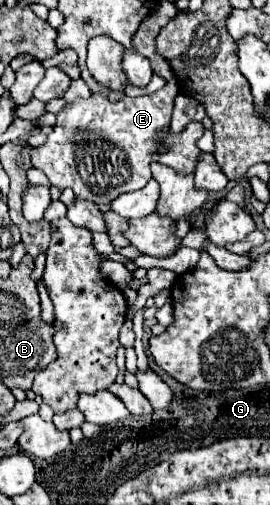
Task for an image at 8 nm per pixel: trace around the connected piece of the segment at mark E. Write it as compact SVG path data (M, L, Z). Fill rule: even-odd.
M175 79L167 81L163 89L149 93L149 95L139 95L139 97L123 97L119 101L109 101L105 95L91 95L89 99L77 99L69 105L65 105L57 113L57 121L53 125L53 131L47 135L47 141L41 147L31 149L31 165L41 169L49 183L59 187L59 189L73 189L73 193L81 199L89 199L93 203L111 203L117 195L137 191L145 187L151 179L149 165L153 157L169 167L173 167L181 175L191 175L197 165L197 155L201 153L195 147L195 141L203 135L203 125L201 123L189 123L185 133L169 133L163 129L169 129L171 123L171 111L173 111L173 99L179 93ZM167 145L167 153L151 153L155 147Z

